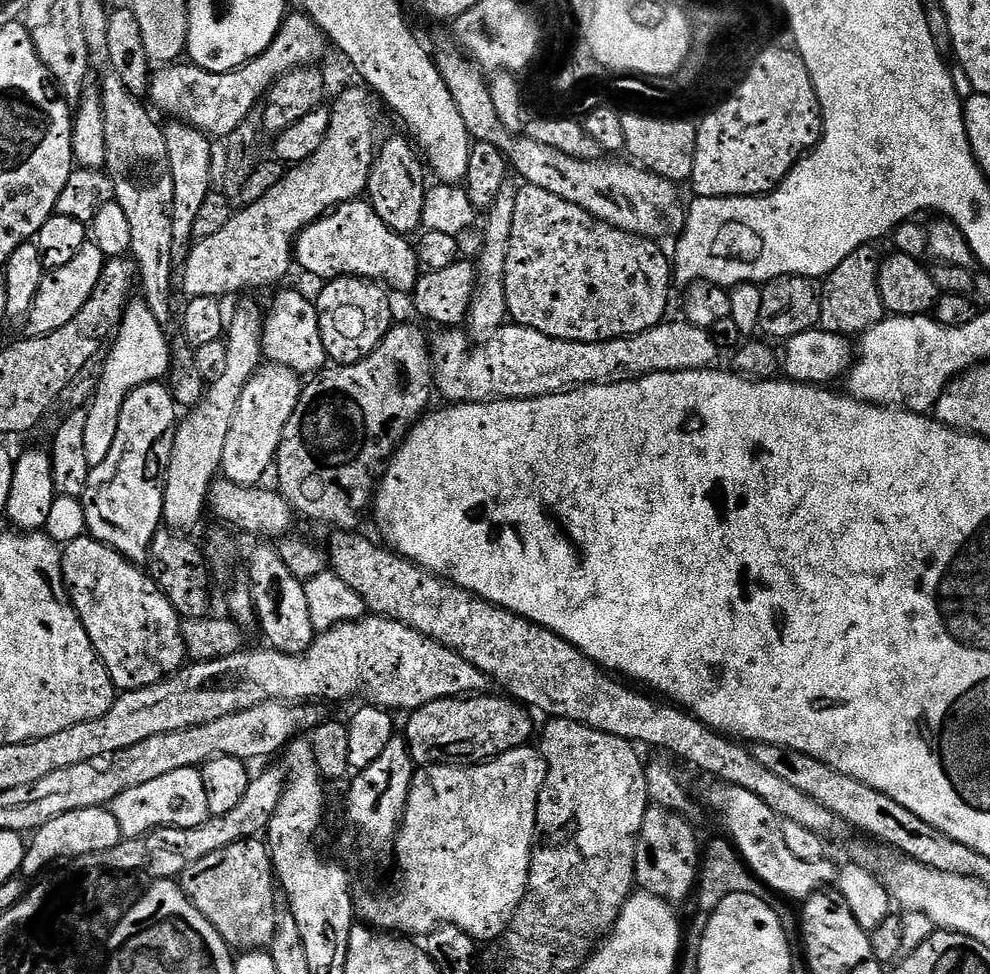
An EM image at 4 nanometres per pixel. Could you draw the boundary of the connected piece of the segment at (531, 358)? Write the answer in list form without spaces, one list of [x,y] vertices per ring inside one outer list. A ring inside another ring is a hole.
[[[515,322],[505,323],[487,342],[474,347],[473,341],[463,331],[444,330],[440,341],[434,344],[434,384],[448,402],[487,402],[493,398],[501,400],[530,400],[533,396],[553,396],[586,384],[606,384],[637,376],[649,376],[655,372],[681,372],[712,368],[715,365],[718,345],[711,331],[687,322],[668,324],[661,322],[640,332],[637,336],[623,340],[602,342],[574,342],[550,338],[533,328]]]

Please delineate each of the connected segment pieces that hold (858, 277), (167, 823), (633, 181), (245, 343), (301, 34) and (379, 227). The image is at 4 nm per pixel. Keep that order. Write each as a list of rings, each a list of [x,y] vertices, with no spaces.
[[[865,246],[854,250],[846,262],[842,262],[832,273],[828,284],[822,288],[820,298],[819,327],[826,332],[833,332],[839,336],[855,337],[863,334],[881,320],[885,319],[886,309],[880,297],[880,266],[882,256],[876,253],[877,249]]]
[[[197,769],[174,770],[174,774],[162,774],[162,778],[146,782],[146,786],[134,786],[126,790],[126,794],[122,794],[118,801],[118,815],[120,831],[128,838],[144,838],[161,828],[196,828],[210,819],[206,786]]]
[[[527,138],[515,142],[516,153],[511,153],[510,164],[515,173],[517,170],[520,174],[521,181],[542,186],[542,190],[550,190],[550,194],[558,194],[558,198],[566,198],[566,202],[574,202],[574,206],[624,232],[647,234],[652,238],[676,238],[684,231],[686,200],[684,204],[676,189],[679,187],[673,181],[661,180],[632,162],[596,164],[595,159],[579,160],[576,156],[567,156],[550,146],[542,146],[542,142]]]
[[[244,300],[236,313],[231,313],[226,324],[226,371],[222,378],[207,385],[204,397],[191,409],[188,417],[176,425],[174,450],[166,462],[164,475],[164,519],[163,523],[177,532],[191,533],[191,528],[200,524],[204,508],[209,507],[212,485],[222,468],[222,454],[234,416],[238,414],[238,402],[242,392],[260,365],[265,363],[264,322],[265,309],[260,309],[252,300]]]
[[[300,10],[294,12],[285,15],[280,33],[272,39],[271,46],[263,54],[232,72],[208,72],[191,62],[161,67],[152,77],[150,100],[166,115],[172,116],[168,118],[189,124],[209,137],[227,138],[257,111],[258,105],[267,97],[268,89],[281,76],[296,68],[319,65],[319,60],[330,49],[328,37],[313,22],[312,17]]]
[[[357,198],[347,200],[308,225],[296,238],[294,260],[310,275],[321,276],[324,282],[340,276],[363,276],[365,280],[378,280],[389,289],[397,288],[408,294],[422,275],[417,249],[408,240],[411,239],[407,235],[386,226],[367,199]]]

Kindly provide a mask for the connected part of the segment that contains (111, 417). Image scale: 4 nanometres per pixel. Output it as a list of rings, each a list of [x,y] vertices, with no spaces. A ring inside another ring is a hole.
[[[136,298],[124,312],[124,320],[114,336],[111,345],[112,353],[100,372],[100,381],[96,384],[96,397],[88,408],[86,418],[86,462],[89,469],[102,466],[106,462],[106,454],[110,454],[110,446],[114,446],[114,438],[118,438],[118,418],[122,410],[122,402],[138,386],[160,382],[169,375],[174,364],[174,352],[168,349],[168,336],[165,325],[158,322],[152,313],[152,307],[143,298]]]

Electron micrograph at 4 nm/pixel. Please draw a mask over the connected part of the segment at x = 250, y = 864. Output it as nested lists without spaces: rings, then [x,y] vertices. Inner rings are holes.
[[[242,838],[222,850],[214,850],[214,854],[198,858],[198,862],[191,864],[178,880],[180,887],[188,895],[188,901],[212,923],[214,930],[218,930],[218,934],[232,950],[236,950],[236,947],[240,947],[240,950],[264,950],[271,945],[274,938],[278,915],[276,909],[278,880],[274,875],[269,845],[263,839],[260,840]]]

